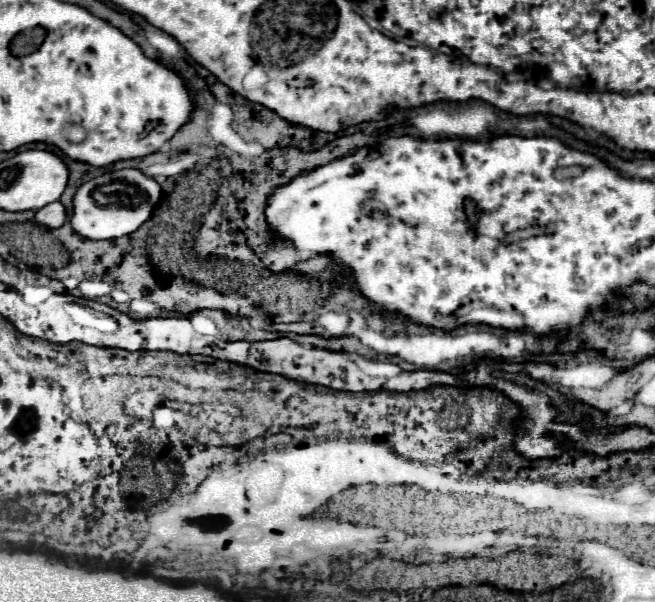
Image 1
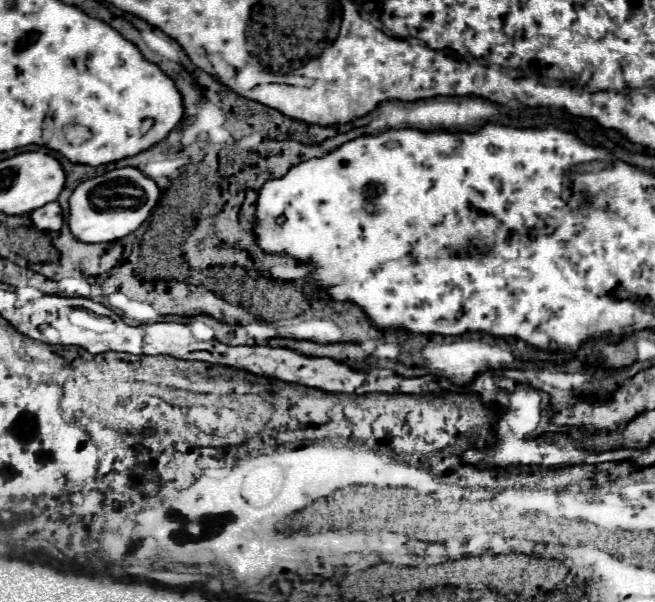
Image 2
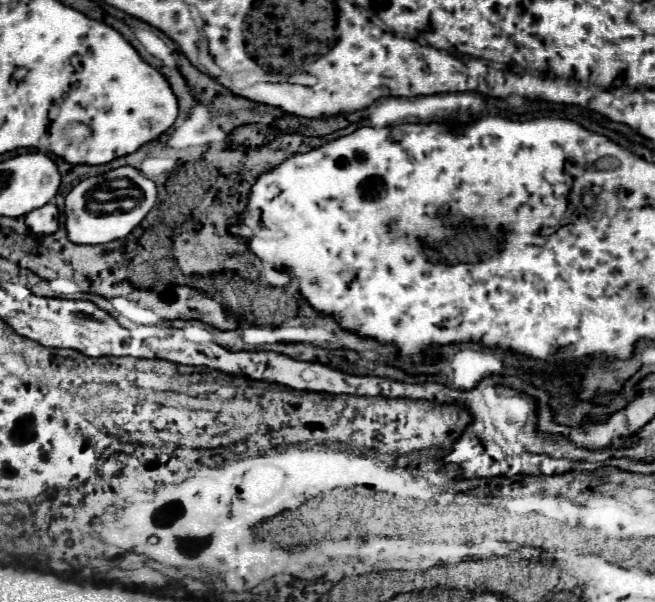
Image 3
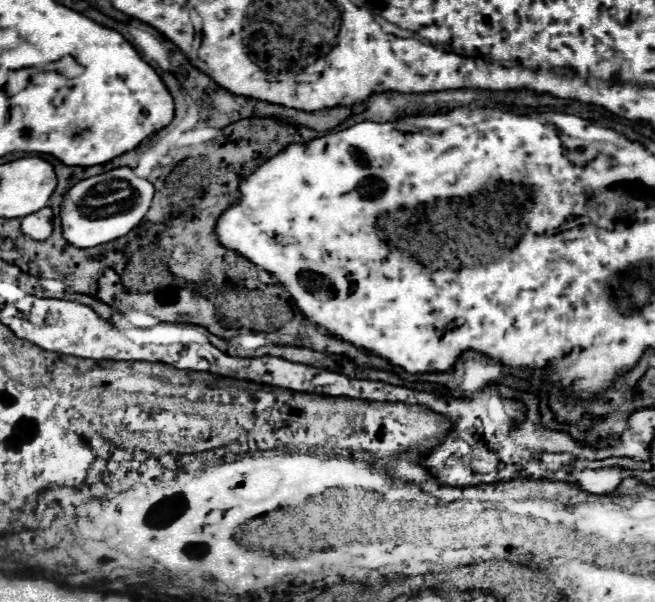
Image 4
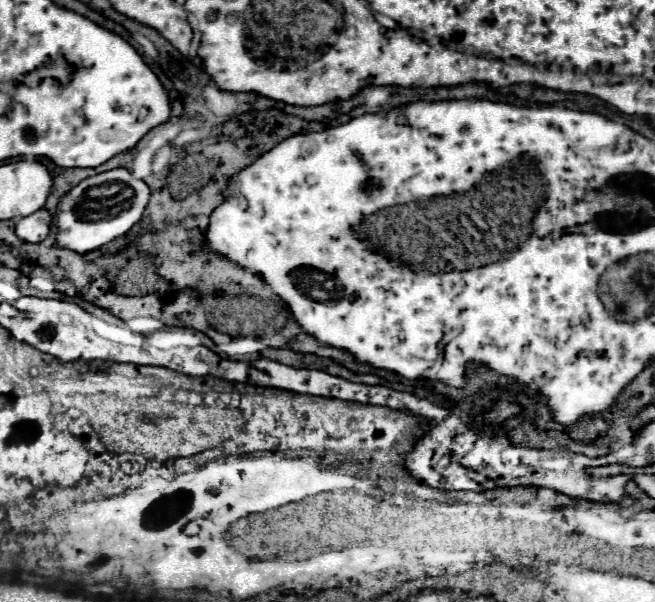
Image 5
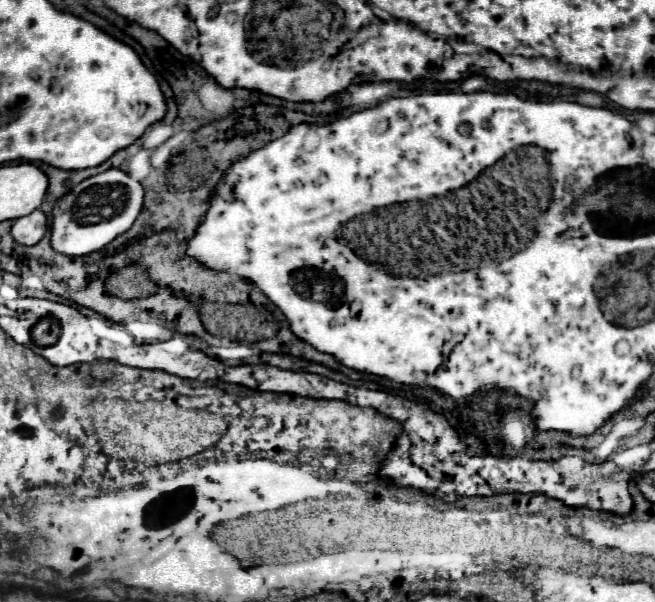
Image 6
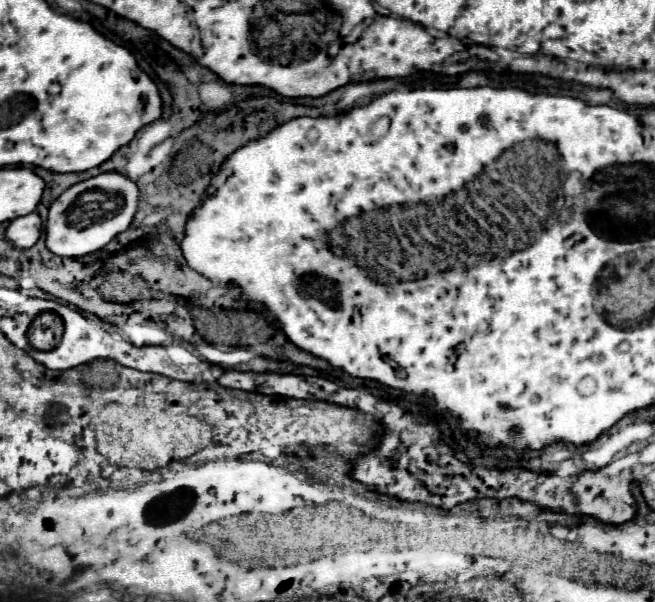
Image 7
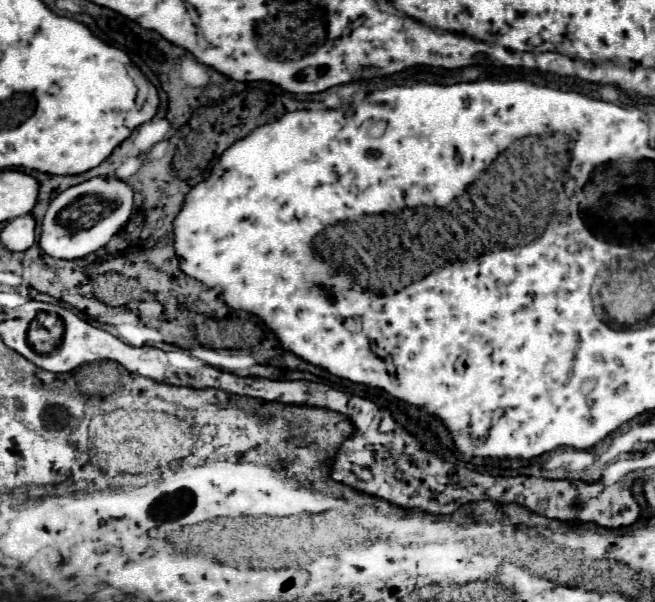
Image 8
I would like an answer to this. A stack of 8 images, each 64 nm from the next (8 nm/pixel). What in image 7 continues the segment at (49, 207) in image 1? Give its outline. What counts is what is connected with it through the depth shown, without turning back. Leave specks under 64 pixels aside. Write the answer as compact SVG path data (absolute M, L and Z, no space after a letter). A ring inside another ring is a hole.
M38 212L20 216L6 228L8 240L18 248L32 248L42 234L42 218Z

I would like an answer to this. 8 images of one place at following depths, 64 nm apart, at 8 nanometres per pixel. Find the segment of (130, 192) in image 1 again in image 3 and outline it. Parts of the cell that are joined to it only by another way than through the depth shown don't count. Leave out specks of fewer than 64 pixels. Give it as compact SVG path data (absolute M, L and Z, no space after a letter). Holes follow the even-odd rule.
M132 166L110 170L102 176L86 178L66 196L66 230L74 244L106 244L128 236L152 210L156 184Z

